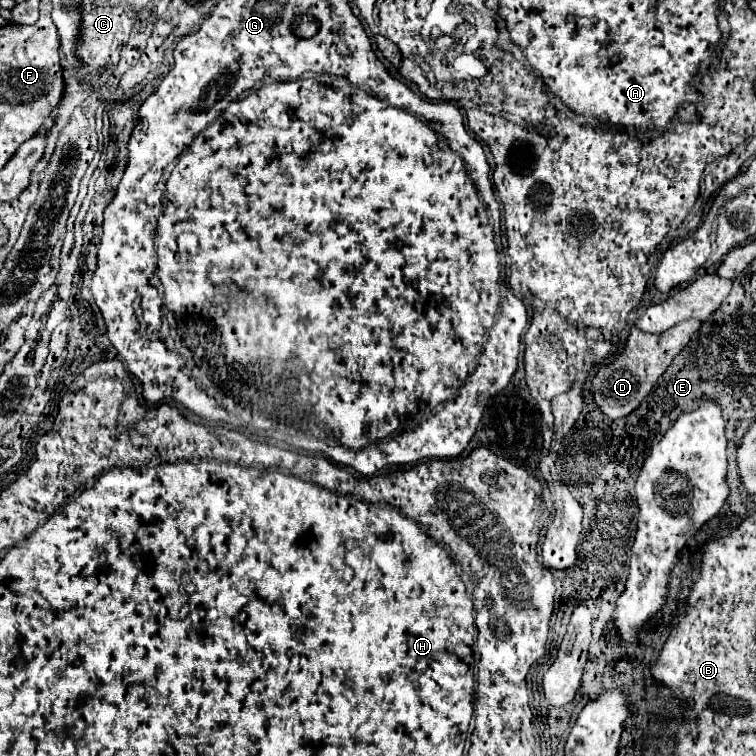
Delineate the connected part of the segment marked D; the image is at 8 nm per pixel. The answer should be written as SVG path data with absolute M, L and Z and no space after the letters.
M687 320L661 334L649 334L649 332L641 332L637 328L631 328L623 352L617 354L613 362L599 364L587 382L587 392L593 396L593 400L601 408L601 412L611 420L623 418L629 412L633 412L641 404L641 400L651 392L653 384L667 370L671 360L689 342L691 334L699 330L699 326L701 326L699 320Z

